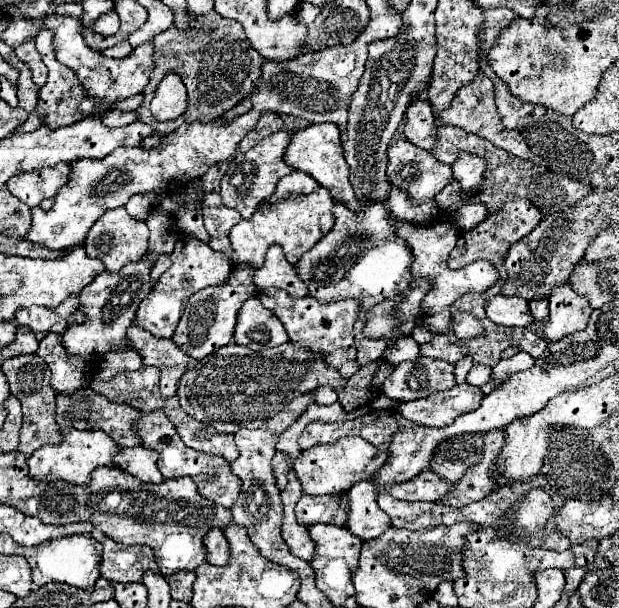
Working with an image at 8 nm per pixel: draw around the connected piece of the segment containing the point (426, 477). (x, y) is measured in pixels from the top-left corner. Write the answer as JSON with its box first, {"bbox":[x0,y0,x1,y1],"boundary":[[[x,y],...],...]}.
{"bbox":[388,469,452,501],"boundary":[[[426,469],[414,479],[410,479],[410,483],[390,487],[388,493],[402,501],[440,501],[450,489],[452,483],[444,481],[444,477],[440,477],[432,469]]]}

